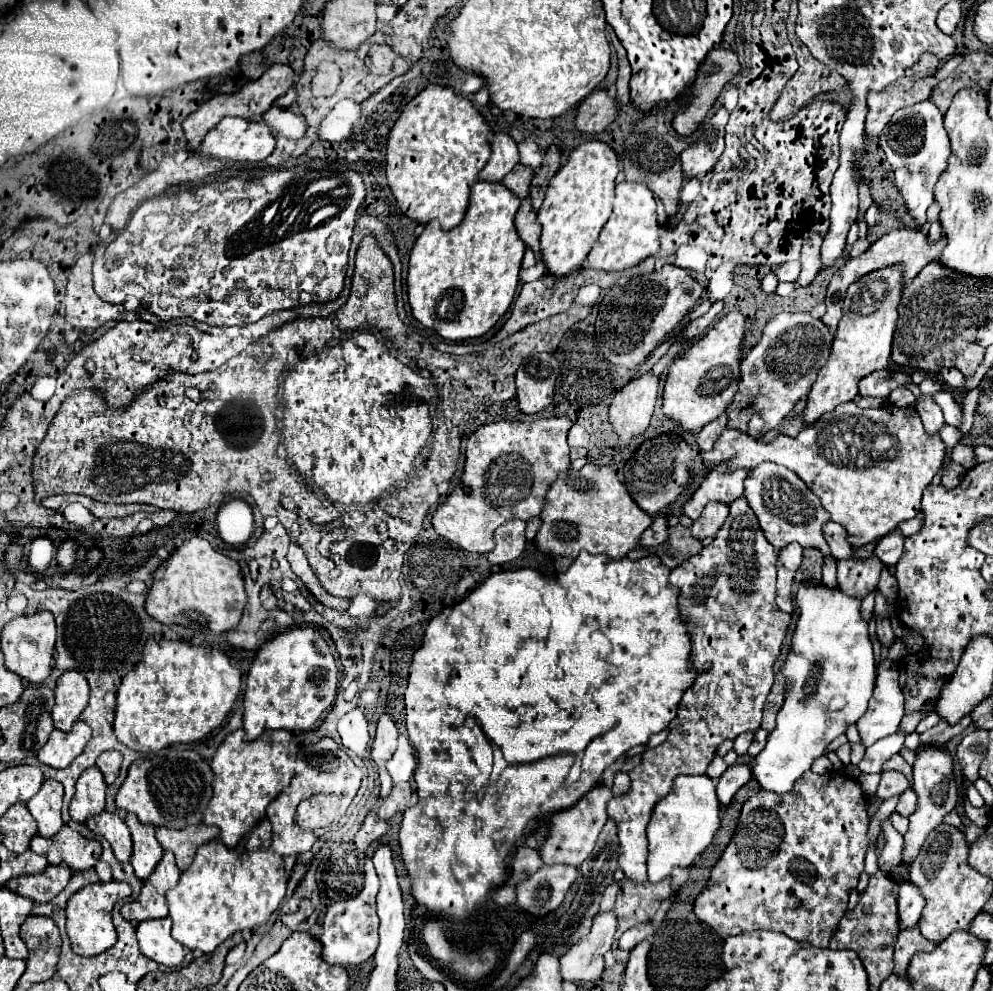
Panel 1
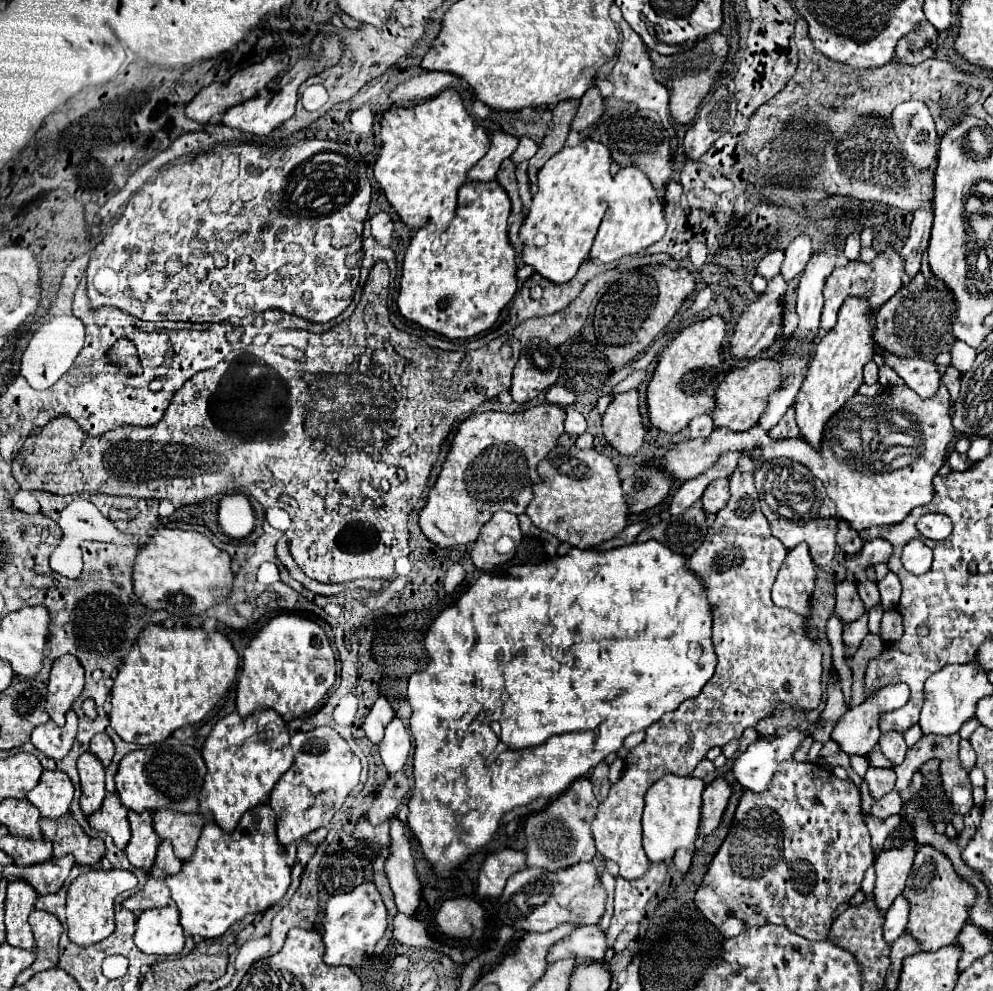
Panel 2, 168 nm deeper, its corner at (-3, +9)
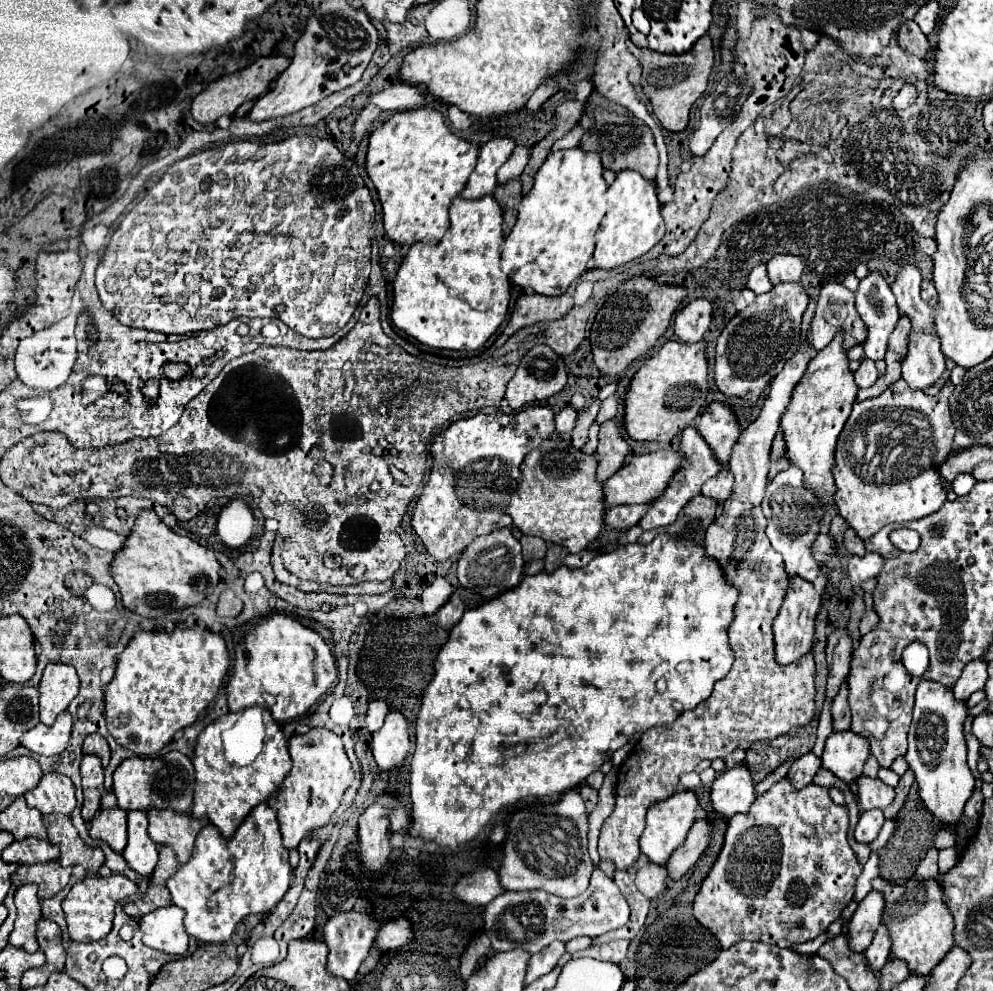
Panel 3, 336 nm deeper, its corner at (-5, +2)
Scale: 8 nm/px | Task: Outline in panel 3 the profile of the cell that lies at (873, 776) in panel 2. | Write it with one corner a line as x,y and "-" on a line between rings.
861,776
857,780
859,790
857,790
857,798
863,810
873,810
873,808
887,808
893,798
895,798
895,788
887,786
885,782
881,782
879,778
869,778
869,776

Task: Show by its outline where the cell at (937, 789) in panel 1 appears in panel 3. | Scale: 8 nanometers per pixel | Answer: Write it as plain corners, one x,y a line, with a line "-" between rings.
871,890
869,896
865,896
859,902
859,908
855,910
847,926
849,946
853,948
853,952
863,952
871,944
873,932
881,924
883,910
885,910
885,896
881,896
881,892
877,890

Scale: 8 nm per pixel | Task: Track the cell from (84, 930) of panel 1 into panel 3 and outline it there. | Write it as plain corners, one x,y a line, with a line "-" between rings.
111,874
107,878
103,876
85,876
81,882
77,882
67,898
63,900
63,912
67,918
67,928
69,936
75,942
95,942
105,938
111,932
113,926
113,914
115,914
115,904
121,898
133,896
137,892
137,884
131,882
129,878
121,874

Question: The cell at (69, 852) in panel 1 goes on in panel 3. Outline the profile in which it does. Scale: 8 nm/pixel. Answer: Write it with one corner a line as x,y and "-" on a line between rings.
47,814
47,816
43,816
43,824
47,828
49,842
53,842
61,848
61,858
59,858
61,866
77,866
79,864
91,874
99,872
101,864
105,862
103,850
87,846
81,840
81,836
69,816

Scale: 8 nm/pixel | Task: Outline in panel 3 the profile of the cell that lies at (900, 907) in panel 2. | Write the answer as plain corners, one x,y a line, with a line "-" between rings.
883,926
877,928
871,946
865,950
865,958
873,970
881,970
883,964
887,962
887,958
889,958
889,932

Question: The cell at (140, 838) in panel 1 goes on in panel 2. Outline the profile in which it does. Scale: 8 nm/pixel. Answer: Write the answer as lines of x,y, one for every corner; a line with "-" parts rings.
129,811
127,819
131,825
131,839
125,847
125,857
131,861
131,865
149,871
155,861
155,853
161,841
157,833
153,831
151,813
149,811
141,811
141,813

